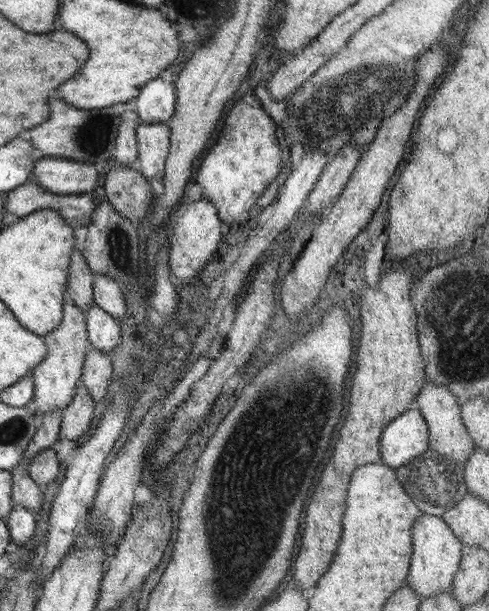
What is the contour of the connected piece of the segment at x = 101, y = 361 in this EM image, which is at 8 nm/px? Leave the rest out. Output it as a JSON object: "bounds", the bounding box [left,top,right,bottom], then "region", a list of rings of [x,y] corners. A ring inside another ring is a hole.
{"bounds":[81,348,112,403],"region":[[[92,348],[86,354],[86,359],[82,368],[81,381],[88,388],[88,392],[92,396],[94,402],[98,403],[108,392],[106,388],[110,385],[112,377],[112,362],[109,353],[102,352],[96,348]]]}

